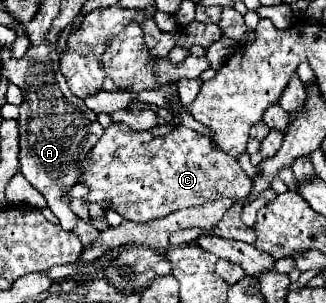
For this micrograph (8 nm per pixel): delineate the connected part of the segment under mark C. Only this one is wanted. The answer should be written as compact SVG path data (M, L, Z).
M111 123L103 131L97 145L81 161L81 173L77 183L89 189L89 195L83 199L87 205L99 203L103 209L111 207L123 219L129 219L135 223L147 223L153 219L161 219L177 209L203 205L205 201L213 201L221 197L245 199L245 195L249 195L251 191L253 181L231 155L217 149L209 137L193 129L177 127L169 135L155 137L151 131L133 131L125 123Z

